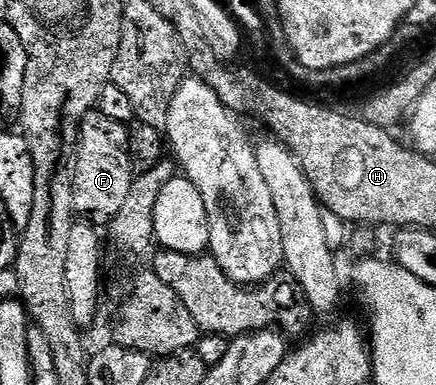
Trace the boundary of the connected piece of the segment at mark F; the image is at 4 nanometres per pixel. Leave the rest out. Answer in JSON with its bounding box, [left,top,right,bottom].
[73,111,133,227]

